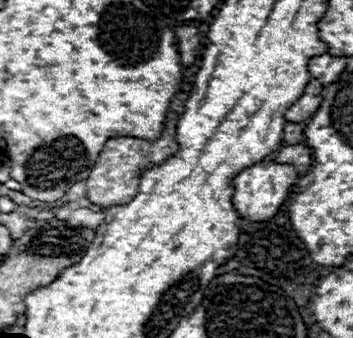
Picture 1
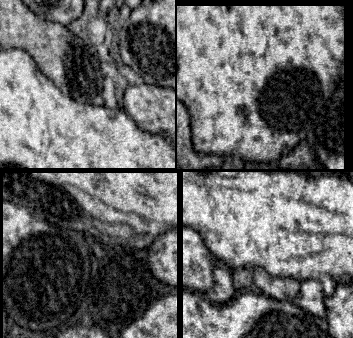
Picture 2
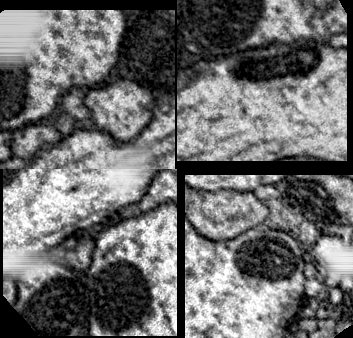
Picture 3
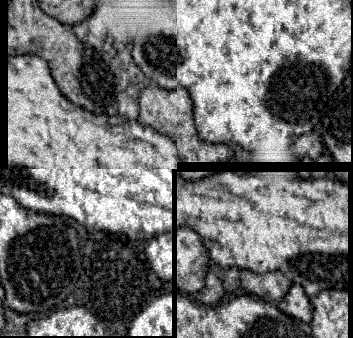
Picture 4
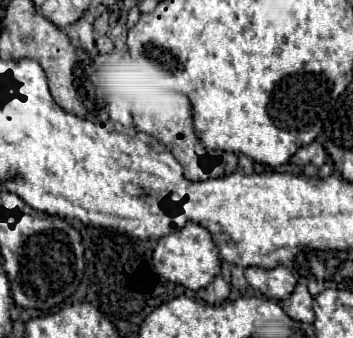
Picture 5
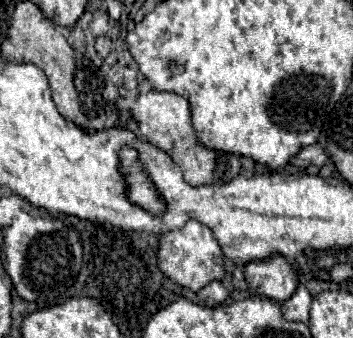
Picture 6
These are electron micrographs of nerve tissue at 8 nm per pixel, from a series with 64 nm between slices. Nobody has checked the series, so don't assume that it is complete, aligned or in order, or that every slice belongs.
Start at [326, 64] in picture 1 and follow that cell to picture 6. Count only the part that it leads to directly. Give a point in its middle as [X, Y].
[297, 309]

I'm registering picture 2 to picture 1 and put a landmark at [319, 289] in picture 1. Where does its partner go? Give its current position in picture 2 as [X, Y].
[92, 337]

